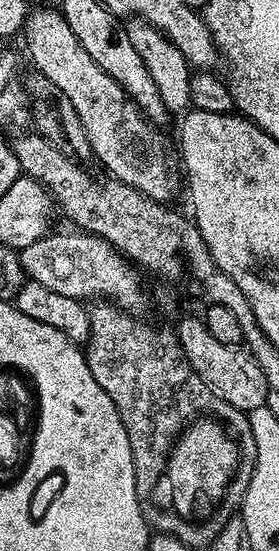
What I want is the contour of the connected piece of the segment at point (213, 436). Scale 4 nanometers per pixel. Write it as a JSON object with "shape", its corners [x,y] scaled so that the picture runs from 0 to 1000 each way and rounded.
{"shape":[[[720,759],[659,775],[634,789],[620,819],[606,822],[599,840],[599,875],[634,897],[663,904],[692,904],[724,897],[735,904],[803,906],[806,887],[839,868],[857,844],[857,822],[839,789],[789,764],[760,766],[749,759]]]}

